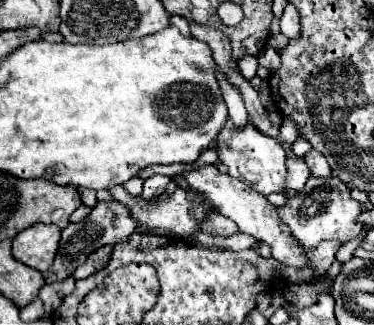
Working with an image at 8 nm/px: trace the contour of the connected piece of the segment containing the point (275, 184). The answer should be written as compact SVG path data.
M226 119L224 131L220 131L220 141L216 143L216 151L218 151L220 163L228 167L228 175L232 175L234 179L240 179L242 183L248 183L260 195L266 197L270 193L284 189L286 151L276 139L256 131L252 123L246 123L244 127L236 127L230 119Z

